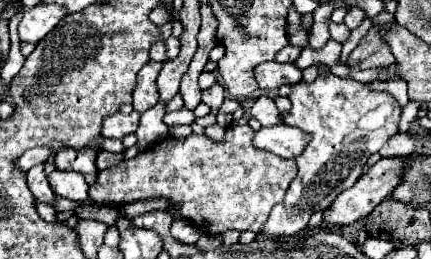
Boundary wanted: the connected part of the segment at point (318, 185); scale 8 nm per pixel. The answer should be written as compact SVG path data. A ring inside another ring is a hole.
M335 74L317 76L315 82L297 82L291 86L291 110L283 118L283 124L295 126L311 136L305 150L295 156L299 174L293 178L283 204L277 204L263 228L267 236L297 234L301 232L311 214L331 206L337 194L351 188L363 174L363 166L369 156L381 150L381 146L399 132L401 106L389 92L377 92L369 84L339 78Z

